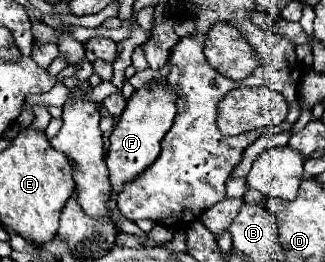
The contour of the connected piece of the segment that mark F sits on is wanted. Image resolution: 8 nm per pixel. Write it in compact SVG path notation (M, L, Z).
M159 80L153 90L147 90L143 86L127 102L123 114L119 116L117 126L113 128L109 136L111 146L107 154L107 170L109 170L109 182L111 182L113 196L121 194L121 190L125 188L125 184L129 184L129 180L137 178L137 174L145 172L155 162L155 158L159 158L161 140L173 126L173 118L177 114L173 96L175 94L167 88L167 84Z

